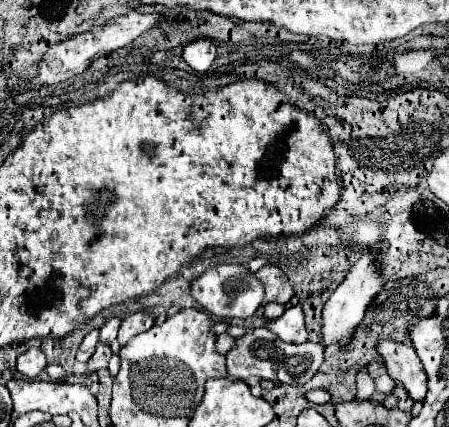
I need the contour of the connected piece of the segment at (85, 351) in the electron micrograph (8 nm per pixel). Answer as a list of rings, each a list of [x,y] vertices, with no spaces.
[[[92,330],[92,332],[88,332],[88,334],[84,336],[84,340],[82,340],[80,348],[78,348],[76,360],[78,360],[78,362],[88,362],[90,356],[94,354],[94,350],[96,350],[96,344],[98,344],[98,330]]]

